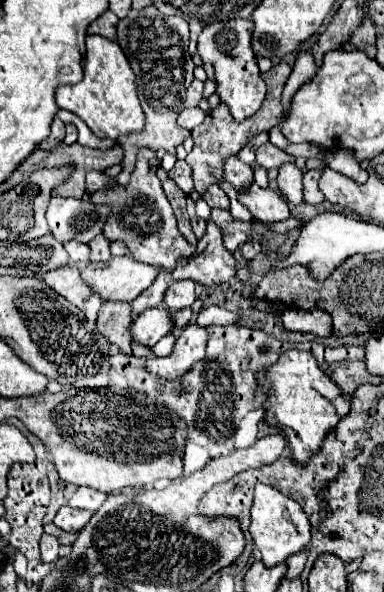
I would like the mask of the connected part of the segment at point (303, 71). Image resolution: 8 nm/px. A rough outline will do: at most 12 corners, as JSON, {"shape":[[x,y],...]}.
{"shape":[[312,51],[298,53],[294,71],[290,73],[284,93],[282,107],[288,109],[292,93],[312,81],[316,65]]}

